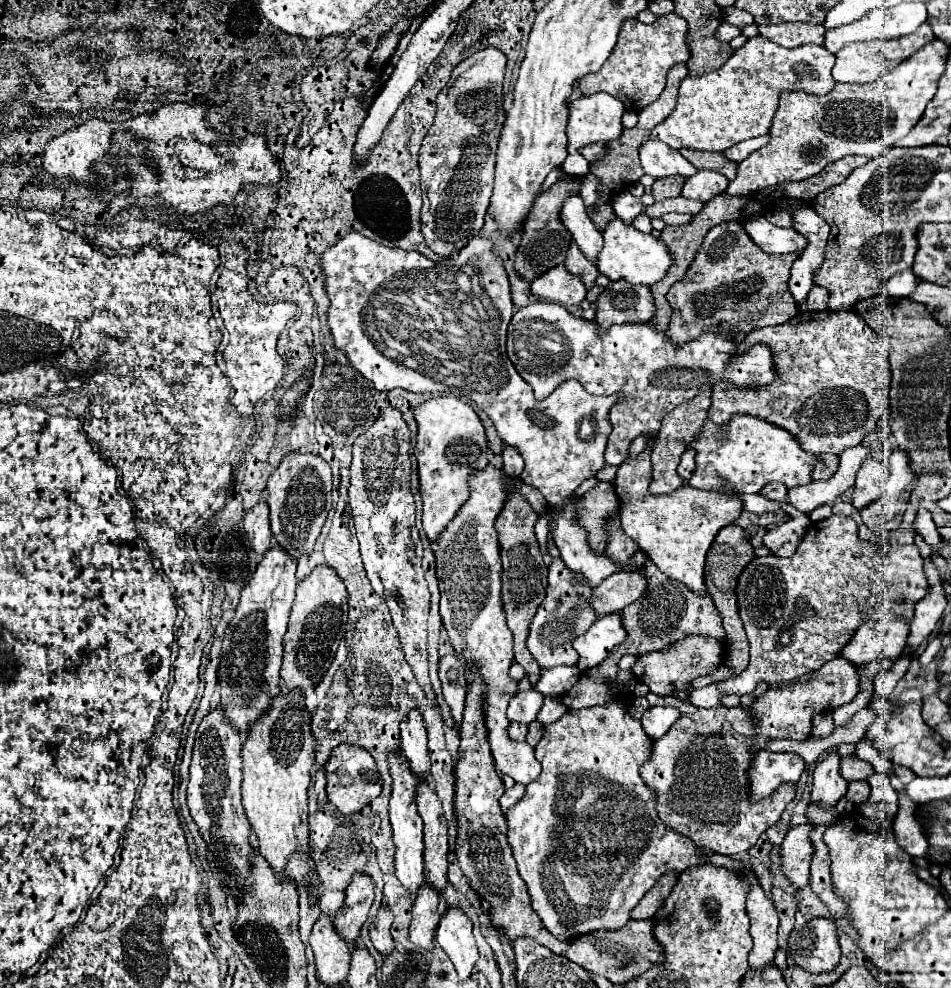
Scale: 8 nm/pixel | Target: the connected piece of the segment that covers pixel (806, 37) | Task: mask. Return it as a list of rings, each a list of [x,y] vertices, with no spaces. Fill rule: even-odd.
[[[770,24],[770,26],[758,26],[760,36],[772,40],[778,46],[794,48],[800,44],[824,44],[824,26],[814,24]]]

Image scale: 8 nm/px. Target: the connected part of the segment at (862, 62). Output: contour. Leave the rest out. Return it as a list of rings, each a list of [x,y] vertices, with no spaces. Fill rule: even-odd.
[[[922,24],[916,32],[902,36],[902,38],[894,38],[894,40],[872,40],[872,42],[854,42],[844,46],[844,50],[840,50],[836,54],[836,64],[834,64],[834,80],[836,82],[858,82],[858,84],[866,84],[866,82],[874,82],[876,78],[880,78],[884,72],[890,72],[894,68],[898,68],[908,56],[912,56],[916,50],[920,50],[926,42],[934,40],[932,28],[928,24]]]

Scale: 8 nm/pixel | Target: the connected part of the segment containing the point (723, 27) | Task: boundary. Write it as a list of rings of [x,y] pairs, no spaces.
[[[722,22],[720,26],[718,26],[718,30],[716,30],[716,38],[720,40],[720,42],[730,42],[732,38],[736,38],[736,36],[740,36],[740,28],[736,28],[736,26],[732,26],[732,24],[726,24],[726,22]]]

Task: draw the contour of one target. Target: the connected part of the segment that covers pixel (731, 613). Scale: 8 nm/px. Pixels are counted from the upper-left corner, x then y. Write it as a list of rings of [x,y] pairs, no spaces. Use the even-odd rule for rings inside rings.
[[[728,524],[716,534],[716,538],[714,538],[714,542],[708,550],[708,556],[706,556],[706,586],[708,586],[708,590],[712,594],[712,600],[714,600],[718,612],[722,616],[724,630],[726,630],[726,636],[728,636],[728,646],[724,646],[726,656],[722,658],[722,662],[734,666],[736,672],[742,672],[750,662],[750,654],[748,654],[750,644],[748,644],[744,626],[742,626],[738,610],[736,610],[736,594],[734,594],[736,578],[740,576],[740,570],[744,570],[744,566],[754,558],[754,548],[744,538],[746,538],[744,528],[740,528],[736,524]]]

